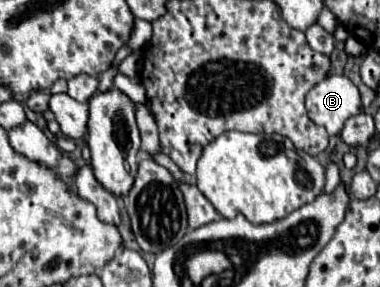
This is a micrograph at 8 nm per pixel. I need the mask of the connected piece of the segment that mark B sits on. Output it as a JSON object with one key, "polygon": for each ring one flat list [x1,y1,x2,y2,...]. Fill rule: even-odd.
{"polygon":[[327,75,321,83,317,83,309,95,307,95,307,113,309,119,321,127,327,129,329,135,339,135,345,121,357,113,361,113,361,99,359,99,359,89,347,79,345,75]]}

